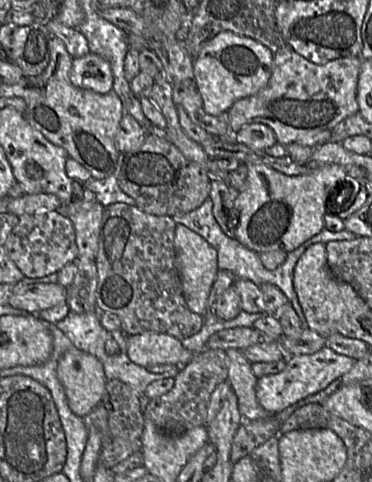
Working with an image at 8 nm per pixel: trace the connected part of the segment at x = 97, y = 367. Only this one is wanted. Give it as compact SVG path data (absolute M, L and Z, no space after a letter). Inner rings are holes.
M66 352L58 362L57 378L75 415L83 418L101 404L108 380L102 362L95 356Z

